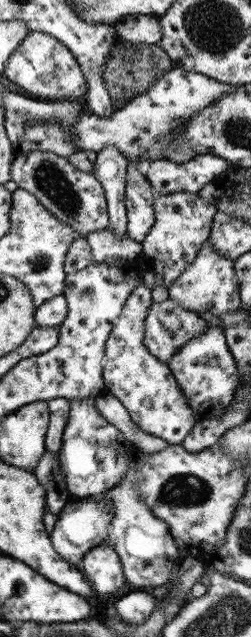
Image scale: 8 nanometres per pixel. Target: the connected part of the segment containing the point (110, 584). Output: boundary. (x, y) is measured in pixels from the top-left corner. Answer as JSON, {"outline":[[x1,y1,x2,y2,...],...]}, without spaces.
{"outline":[[107,541,89,551,81,564,83,576,91,583,93,593,99,596,115,594,118,588,125,586,123,568,119,553]]}

